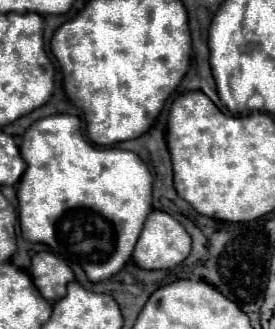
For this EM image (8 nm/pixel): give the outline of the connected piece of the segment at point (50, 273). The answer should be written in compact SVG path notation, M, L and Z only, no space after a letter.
M39 252L31 262L31 278L41 296L57 302L65 296L67 284L73 280L73 270L52 252Z

